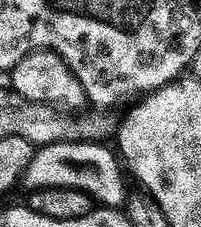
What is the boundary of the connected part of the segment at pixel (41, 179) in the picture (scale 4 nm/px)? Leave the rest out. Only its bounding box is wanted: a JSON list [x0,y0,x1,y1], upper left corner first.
[21,141,124,208]

